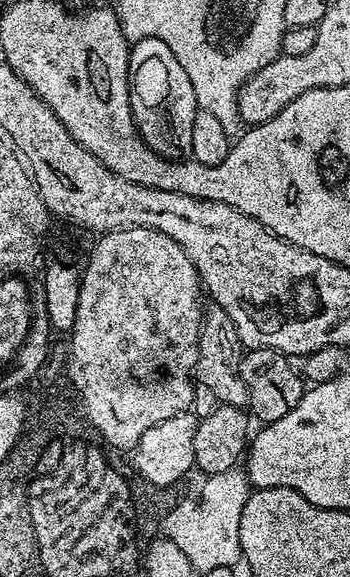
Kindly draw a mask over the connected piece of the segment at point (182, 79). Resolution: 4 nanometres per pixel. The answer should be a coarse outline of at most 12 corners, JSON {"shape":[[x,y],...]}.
{"shape":[[163,40],[132,43],[127,97],[156,154],[192,155],[191,76]]}

